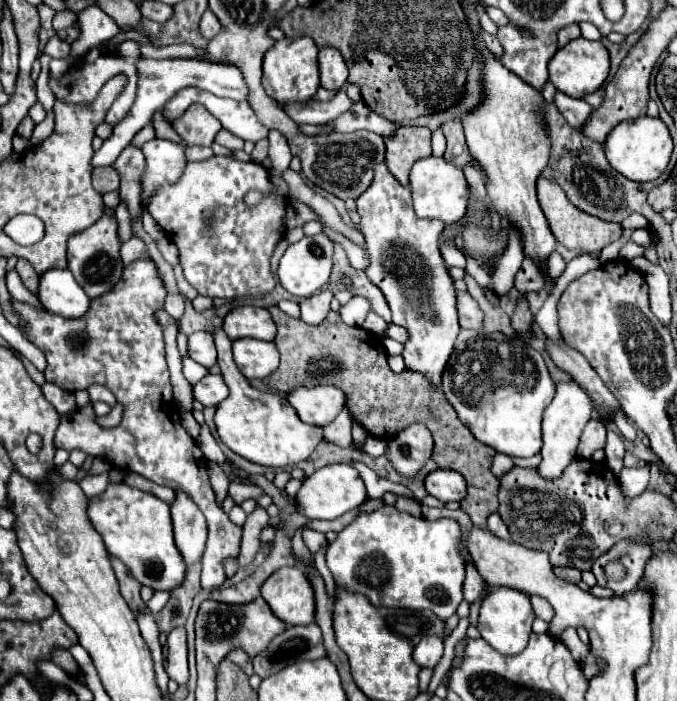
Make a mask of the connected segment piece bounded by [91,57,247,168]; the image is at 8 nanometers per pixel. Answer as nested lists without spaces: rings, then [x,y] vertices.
[[[137,59],[137,95],[135,101],[127,113],[127,117],[123,117],[119,123],[113,125],[113,133],[111,137],[103,143],[103,147],[99,151],[95,151],[91,160],[93,168],[105,167],[105,165],[113,165],[113,161],[119,157],[119,153],[131,143],[131,139],[135,137],[135,133],[139,129],[143,129],[151,119],[155,111],[161,111],[165,107],[165,103],[181,89],[185,87],[197,87],[203,91],[209,91],[217,97],[227,97],[227,99],[235,99],[235,101],[247,101],[247,89],[243,85],[243,75],[239,73],[239,69],[229,67],[229,65],[215,65],[215,63],[207,63],[207,61],[199,61],[199,59]]]

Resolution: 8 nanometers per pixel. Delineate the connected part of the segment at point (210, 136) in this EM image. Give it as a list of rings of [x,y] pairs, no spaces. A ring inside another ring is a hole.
[[[192,104],[179,119],[173,121],[173,129],[183,137],[185,145],[211,145],[215,135],[222,129],[215,119],[201,104]]]

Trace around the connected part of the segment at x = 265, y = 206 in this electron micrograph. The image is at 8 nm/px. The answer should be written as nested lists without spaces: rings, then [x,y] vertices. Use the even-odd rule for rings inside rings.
[[[213,155],[205,161],[187,163],[183,175],[173,185],[163,185],[155,189],[151,197],[145,199],[145,211],[155,219],[155,223],[171,237],[179,249],[183,275],[189,285],[199,295],[209,295],[213,299],[235,299],[245,295],[263,295],[273,291],[275,277],[269,269],[269,257],[275,245],[285,235],[285,205],[287,201],[277,199],[271,193],[269,171],[259,163],[243,163],[231,157]],[[249,191],[267,193],[261,203],[249,207],[245,195]]]

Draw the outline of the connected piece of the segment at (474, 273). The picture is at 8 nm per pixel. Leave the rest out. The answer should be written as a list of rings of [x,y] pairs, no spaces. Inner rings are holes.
[[[465,255],[466,267],[465,271],[470,274],[481,288],[489,287],[491,283],[491,276],[481,268],[474,259],[471,259],[468,255]]]

